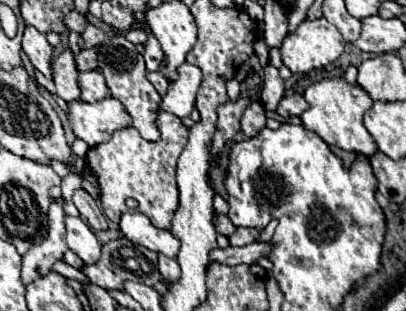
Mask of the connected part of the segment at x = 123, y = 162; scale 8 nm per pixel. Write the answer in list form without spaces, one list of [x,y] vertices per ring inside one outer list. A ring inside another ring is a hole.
[[[158,110],[156,124],[160,130],[160,140],[156,142],[144,140],[138,130],[130,126],[120,128],[108,142],[98,144],[86,152],[86,170],[96,176],[100,186],[100,206],[106,218],[114,224],[120,222],[124,212],[132,212],[126,206],[126,198],[134,198],[138,202],[136,212],[148,216],[150,222],[160,230],[170,228],[170,220],[178,208],[176,162],[182,154],[182,148],[186,146],[188,128],[178,116],[164,110]]]

